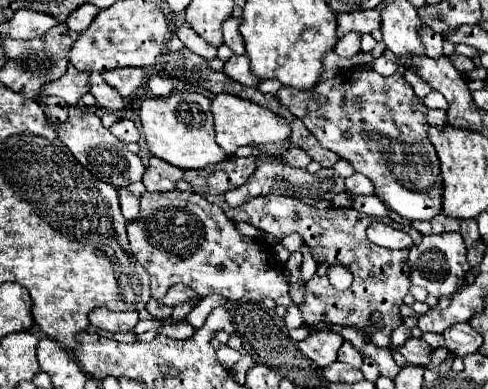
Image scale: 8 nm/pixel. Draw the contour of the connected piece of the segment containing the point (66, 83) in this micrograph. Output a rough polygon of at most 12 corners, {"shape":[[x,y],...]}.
{"shape":[[75,66],[53,82],[47,82],[37,100],[63,98],[75,106],[89,92],[87,72]]}

